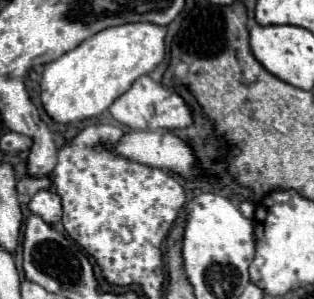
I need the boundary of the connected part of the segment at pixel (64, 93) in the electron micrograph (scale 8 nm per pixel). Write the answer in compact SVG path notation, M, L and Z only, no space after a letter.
M151 22L121 24L121 26L111 26L111 28L105 28L105 30L97 32L95 36L87 38L77 48L69 50L61 58L57 58L57 60L53 60L45 66L45 70L41 74L41 102L43 102L43 108L47 110L47 114L55 122L63 122L63 124L93 118L93 116L101 114L121 94L125 94L139 76L153 72L163 62L165 52L167 52L165 50L165 36L167 36L167 28L159 26L159 24L151 24Z

